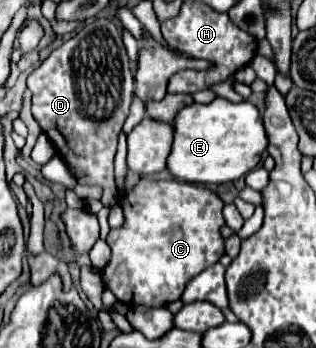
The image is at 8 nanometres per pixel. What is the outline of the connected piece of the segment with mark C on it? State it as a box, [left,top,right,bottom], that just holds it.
[102,179,226,307]

